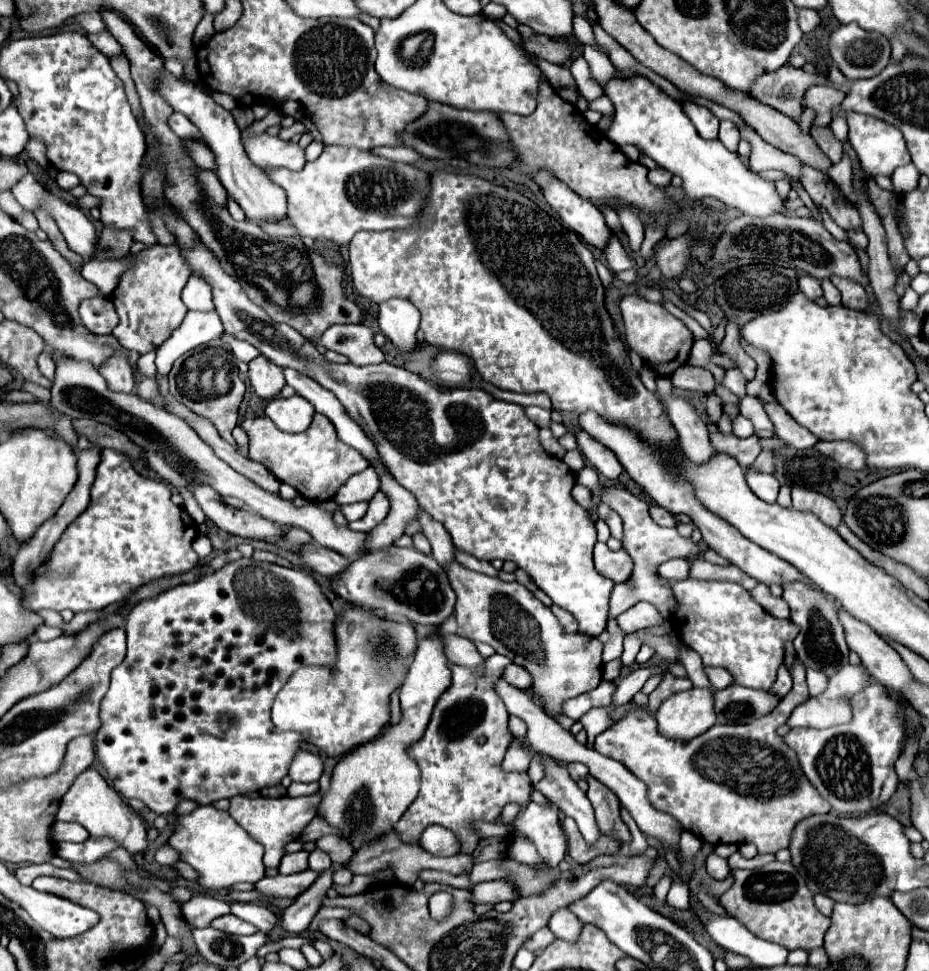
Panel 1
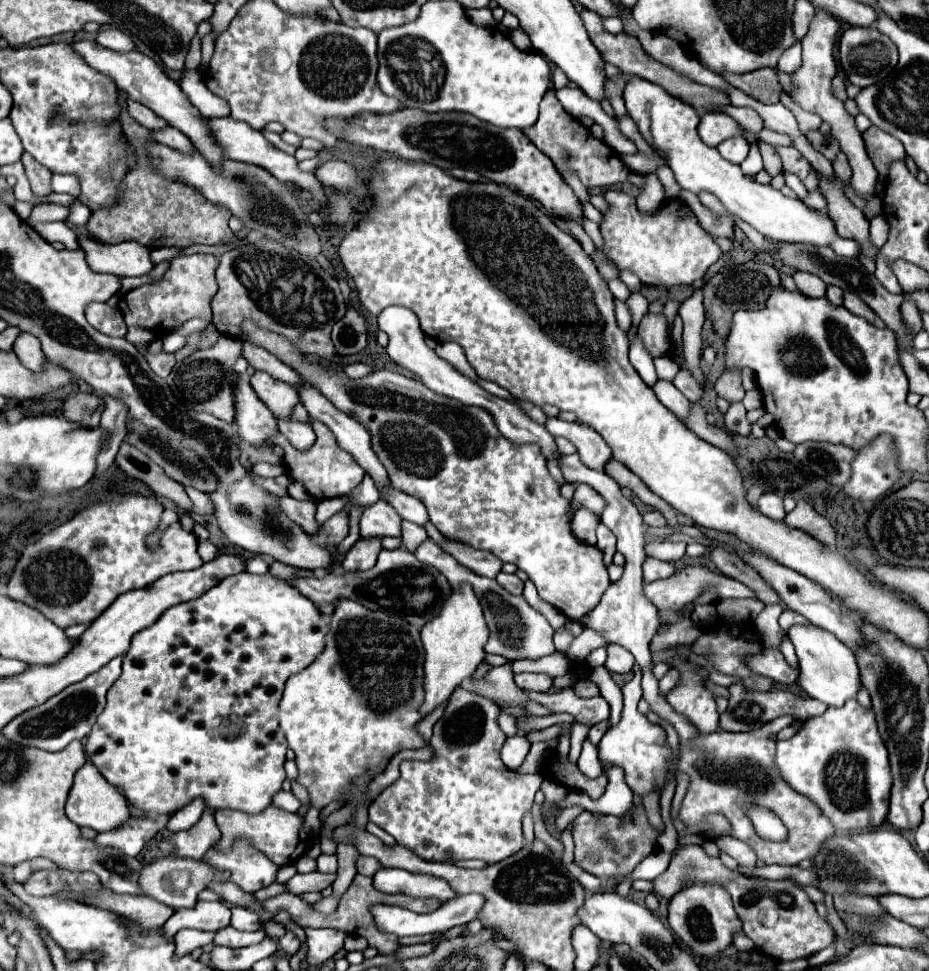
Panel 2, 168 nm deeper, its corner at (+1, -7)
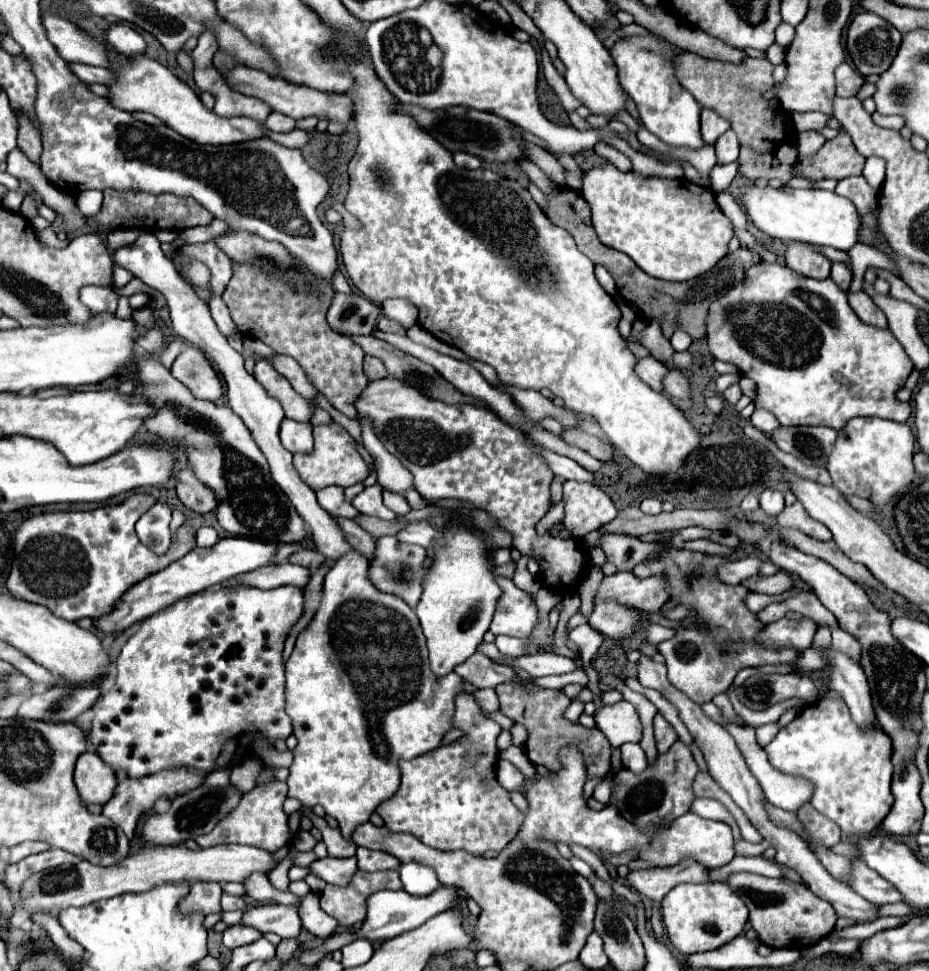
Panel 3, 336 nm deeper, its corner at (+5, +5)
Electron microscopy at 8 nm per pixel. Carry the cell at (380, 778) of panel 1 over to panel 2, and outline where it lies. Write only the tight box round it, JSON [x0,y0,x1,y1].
[418,585,488,715]

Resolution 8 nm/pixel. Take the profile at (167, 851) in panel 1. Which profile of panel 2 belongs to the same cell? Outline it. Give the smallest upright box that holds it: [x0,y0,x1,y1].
[172,809,220,859]

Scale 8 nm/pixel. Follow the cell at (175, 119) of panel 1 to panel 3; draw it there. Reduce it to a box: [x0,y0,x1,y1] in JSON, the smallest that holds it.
[68,63,114,85]

